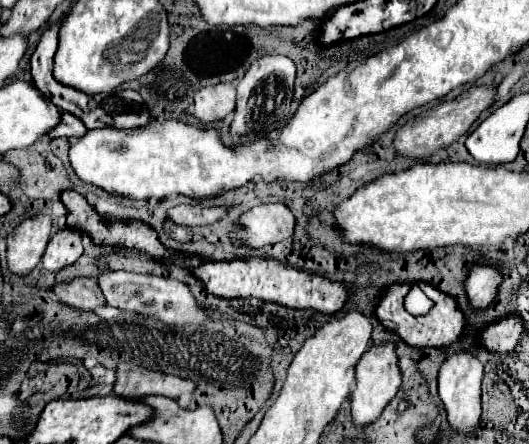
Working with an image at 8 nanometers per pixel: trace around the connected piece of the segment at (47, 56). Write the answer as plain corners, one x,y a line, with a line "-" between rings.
61,22
49,26
33,56
31,56
31,76
33,76
33,84
37,86
37,90
49,98
59,110
63,112
69,112
73,116
77,116
79,120
83,120
83,124
93,130
93,128
105,128
105,126
115,126
115,128
139,128
143,124
149,122
149,112
143,108
141,104
141,96
139,92
135,90
119,90
117,94
99,94
99,96
89,96
89,94
83,94
83,92
77,92
75,88
67,88
63,84
59,84
55,78
53,78
53,56
55,56
55,50
57,50
57,32
59,32
59,26

